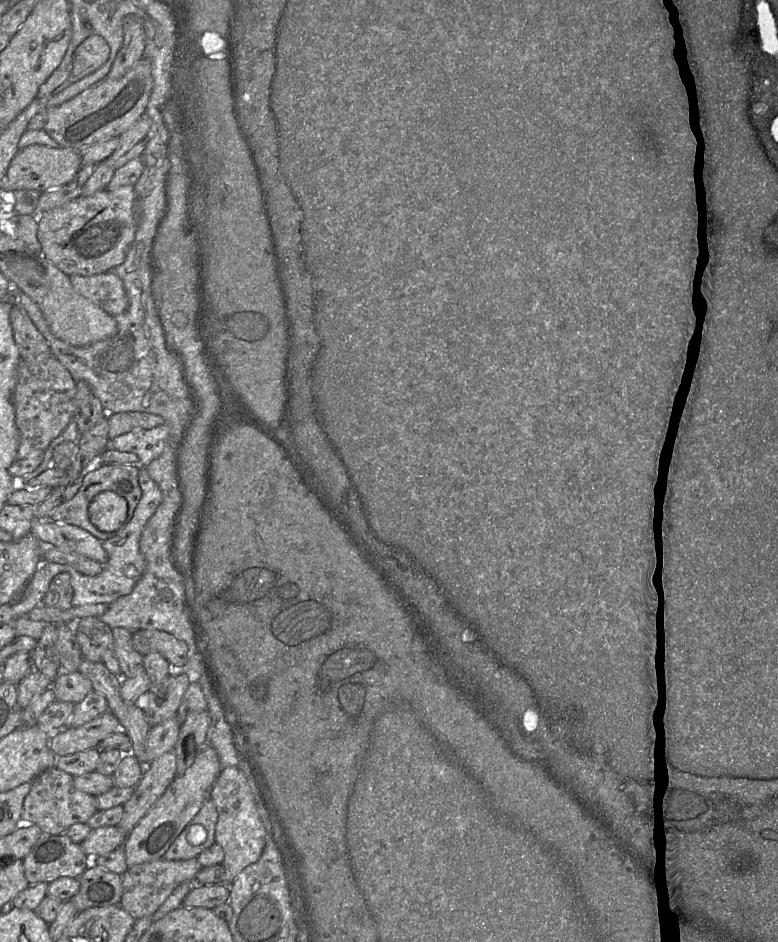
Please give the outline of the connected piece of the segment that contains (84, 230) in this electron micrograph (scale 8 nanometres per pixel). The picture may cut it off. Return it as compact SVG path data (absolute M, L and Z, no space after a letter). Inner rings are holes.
M133 186L104 189L90 196L79 196L64 205L37 215L37 239L42 255L67 275L94 276L121 265L134 240L138 227L137 199Z

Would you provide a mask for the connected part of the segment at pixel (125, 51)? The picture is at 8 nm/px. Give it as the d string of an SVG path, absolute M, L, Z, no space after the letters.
M126 16L123 20L123 43L110 68L107 78L121 78L145 56L145 34L140 20Z

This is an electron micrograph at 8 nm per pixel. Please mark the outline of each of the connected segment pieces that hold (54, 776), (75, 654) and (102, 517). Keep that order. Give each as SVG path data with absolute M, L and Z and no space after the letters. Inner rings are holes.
M50 768L40 773L30 783L30 790L24 799L21 823L36 825L43 835L62 835L74 824L84 824L98 811L97 798L78 791L73 786L73 777Z
M57 624L56 648L60 659L60 673L77 672L83 655L75 636L75 624Z
M113 491L100 492L88 507L90 521L103 532L115 531L123 527L126 524L127 511L126 500Z

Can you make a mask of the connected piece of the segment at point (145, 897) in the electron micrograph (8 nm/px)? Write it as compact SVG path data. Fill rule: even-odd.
M161 858L129 867L121 875L122 896L119 905L135 919L150 917L180 884L184 882L195 883L195 877L202 868L197 858L189 860Z

